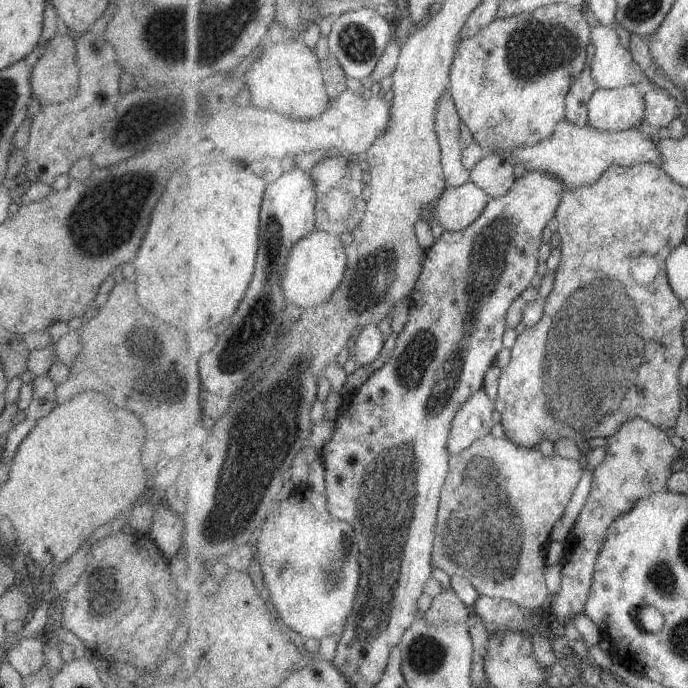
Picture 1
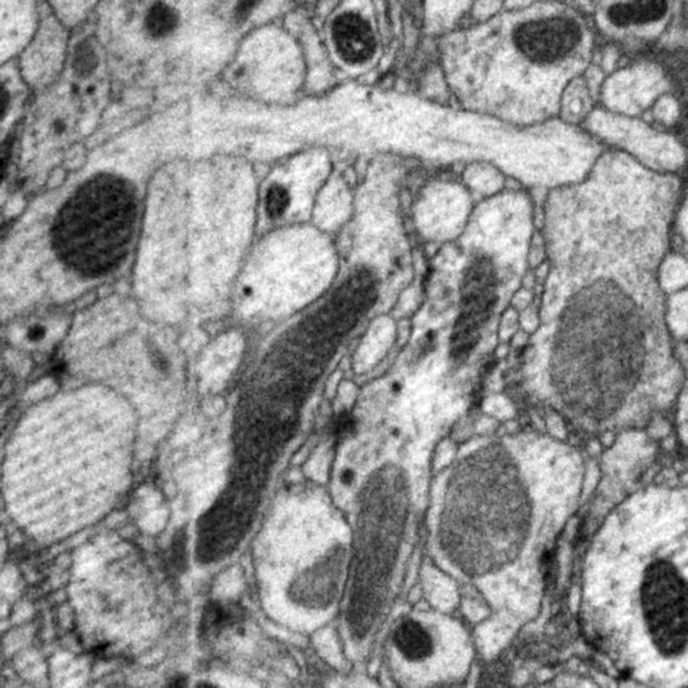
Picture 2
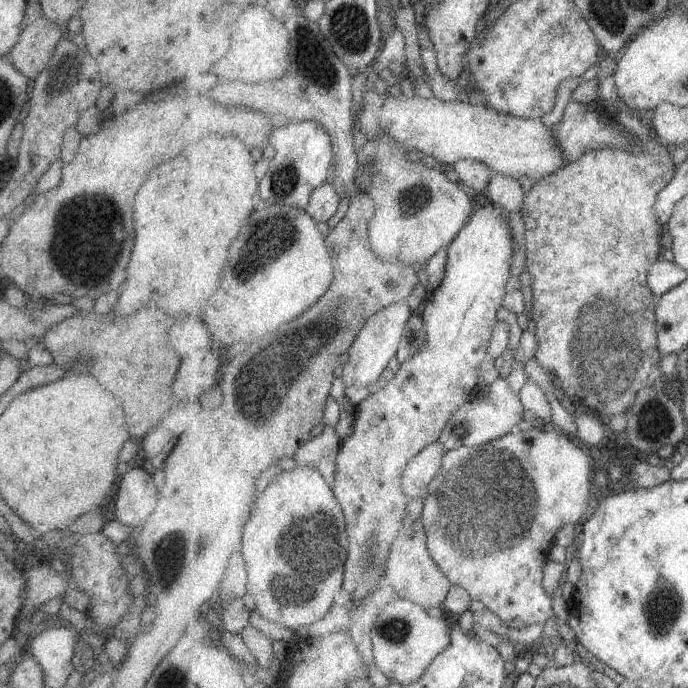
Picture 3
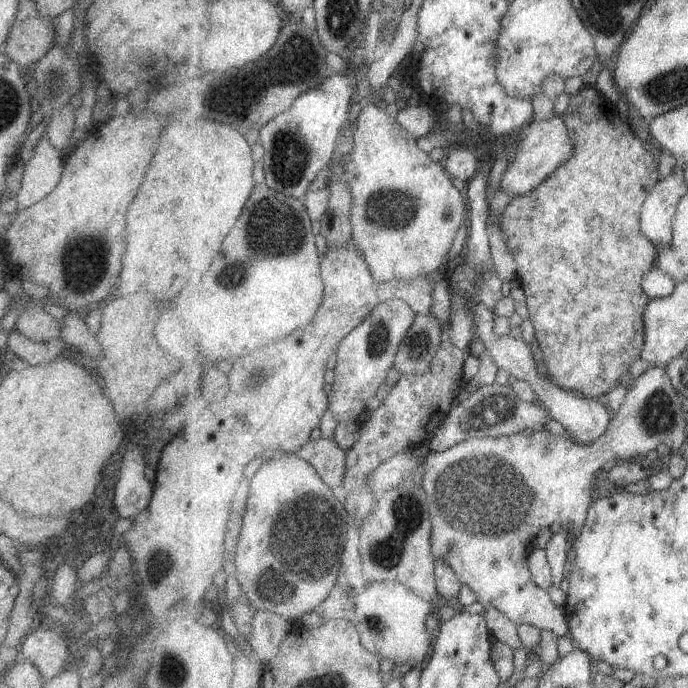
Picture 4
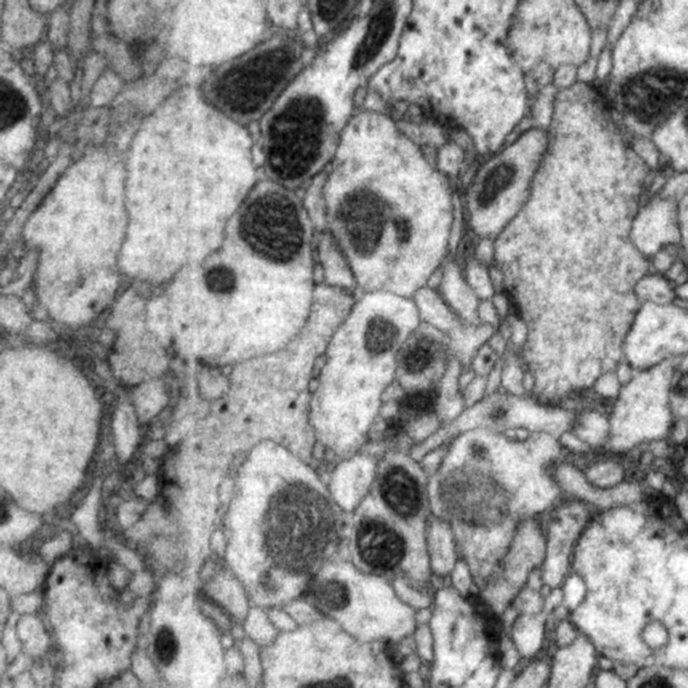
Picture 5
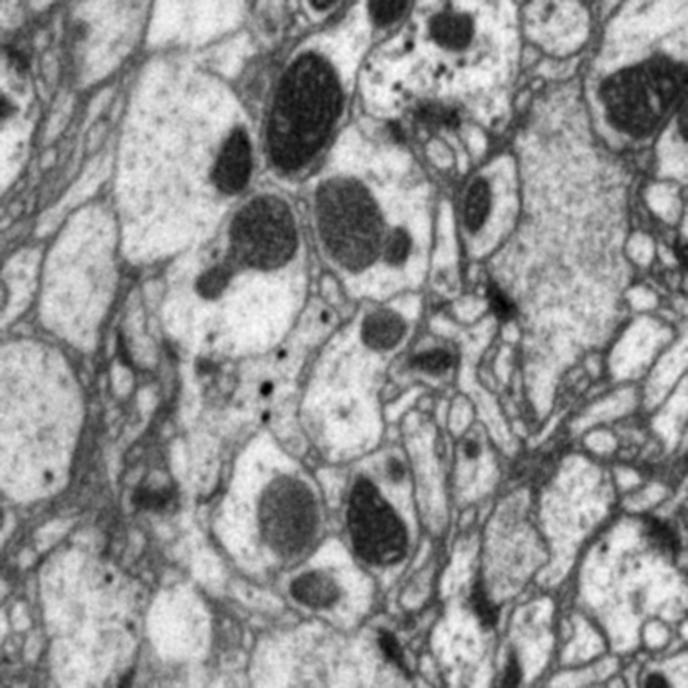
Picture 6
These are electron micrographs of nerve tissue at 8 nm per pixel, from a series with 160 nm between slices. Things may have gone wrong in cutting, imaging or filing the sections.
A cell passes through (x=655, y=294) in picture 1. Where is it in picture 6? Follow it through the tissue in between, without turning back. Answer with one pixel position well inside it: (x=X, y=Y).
(x=563, y=276)

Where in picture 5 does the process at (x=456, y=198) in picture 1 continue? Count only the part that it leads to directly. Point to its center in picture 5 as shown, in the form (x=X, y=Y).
(x=393, y=213)

